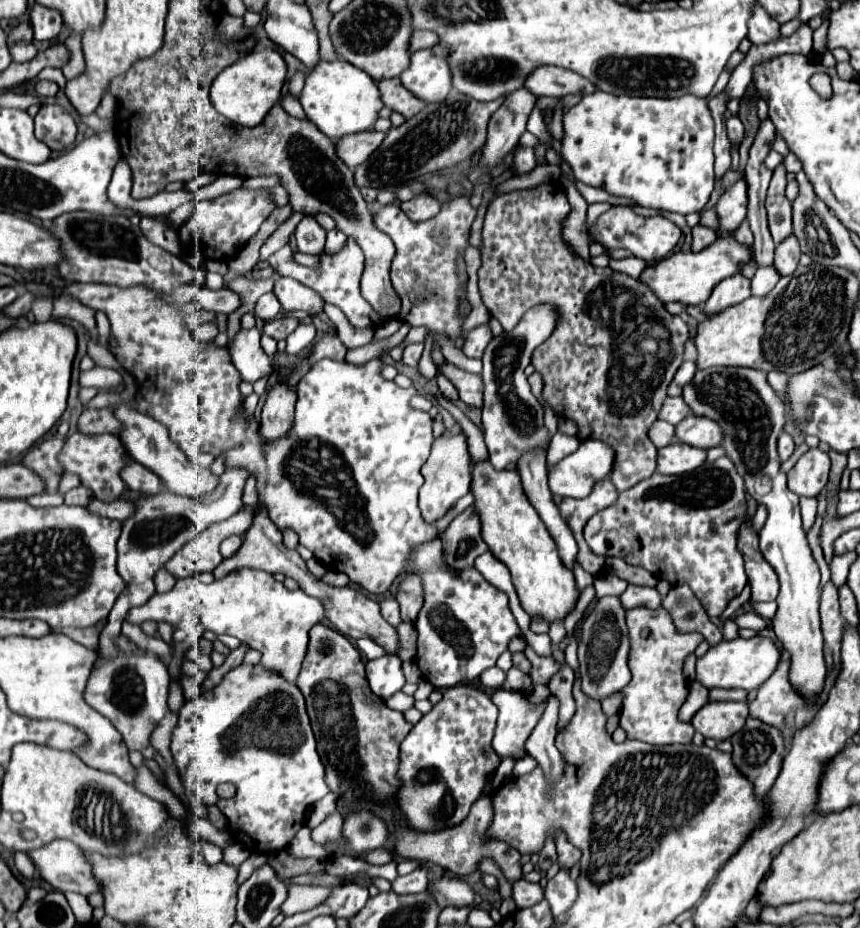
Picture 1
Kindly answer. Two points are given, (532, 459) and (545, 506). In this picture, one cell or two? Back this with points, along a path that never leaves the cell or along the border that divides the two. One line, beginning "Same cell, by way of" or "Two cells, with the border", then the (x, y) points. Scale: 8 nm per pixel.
Same cell, by way of (536, 480), (544, 505)

